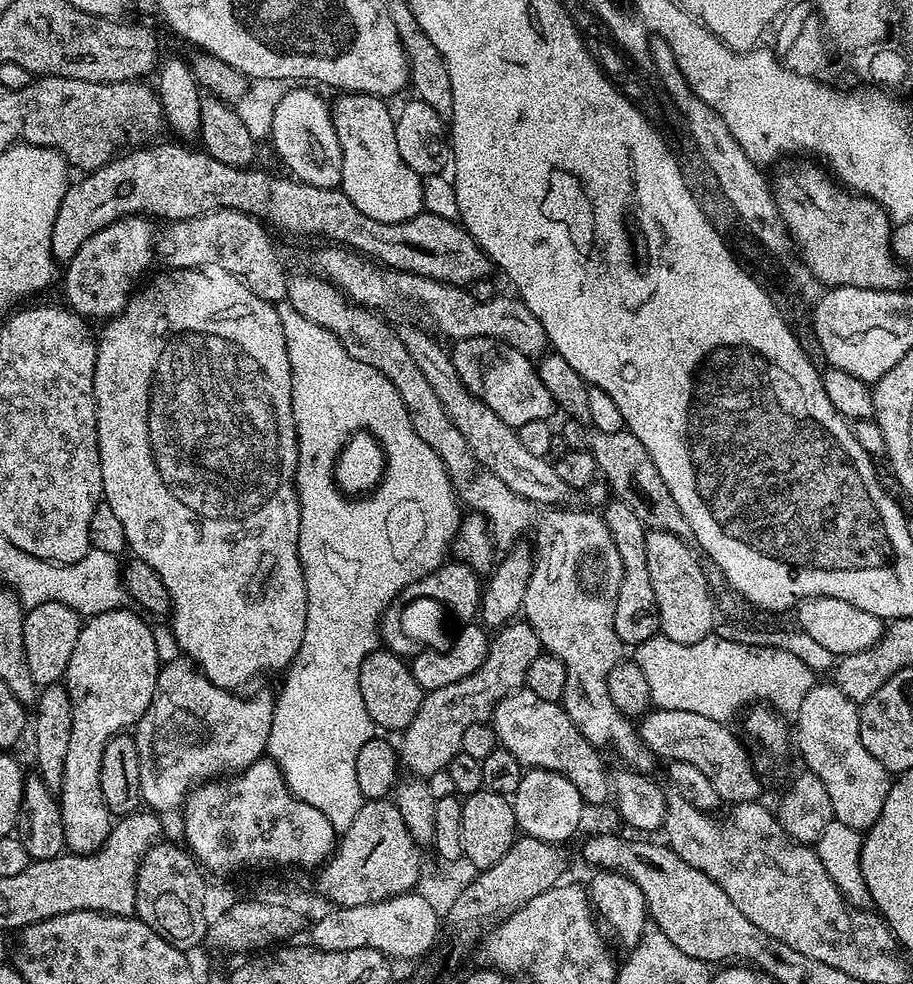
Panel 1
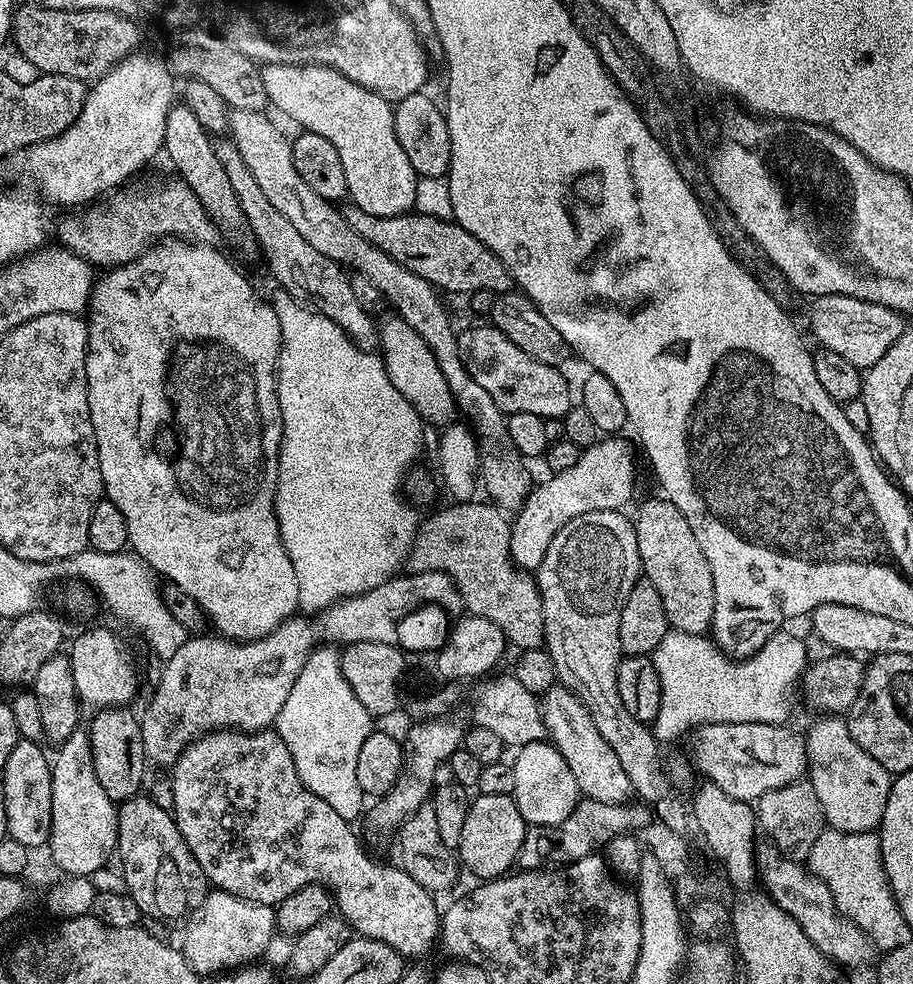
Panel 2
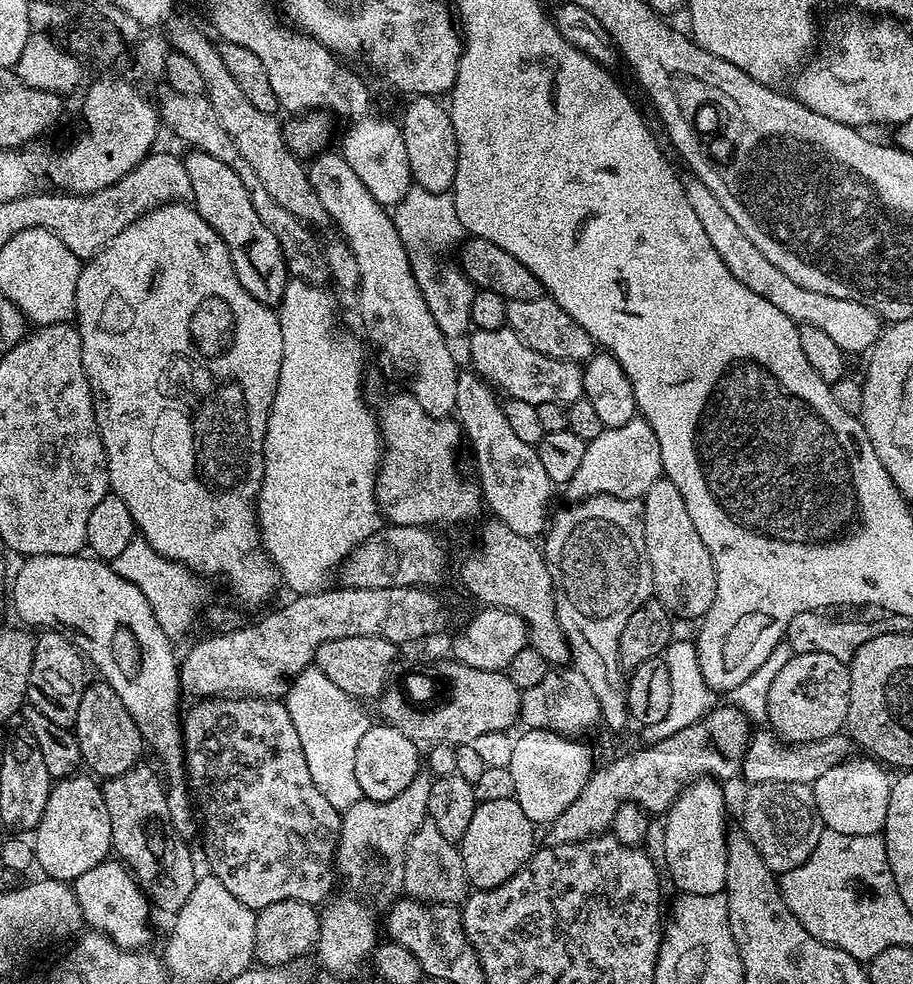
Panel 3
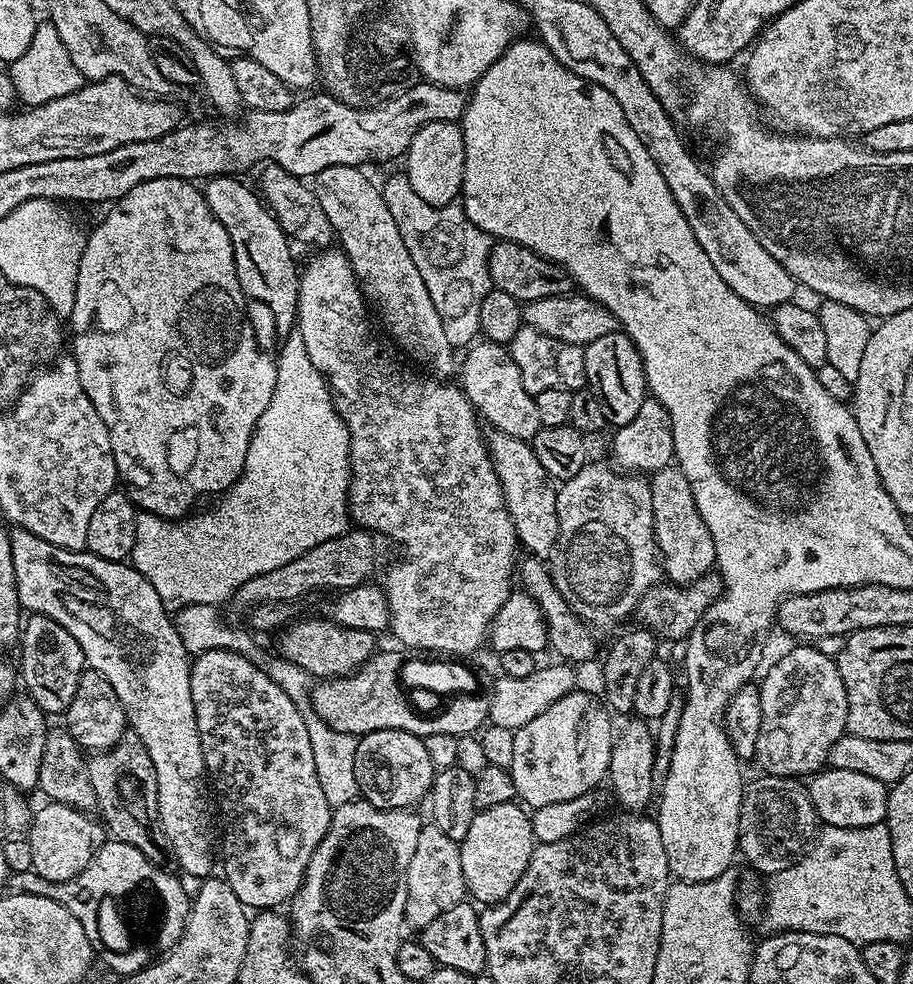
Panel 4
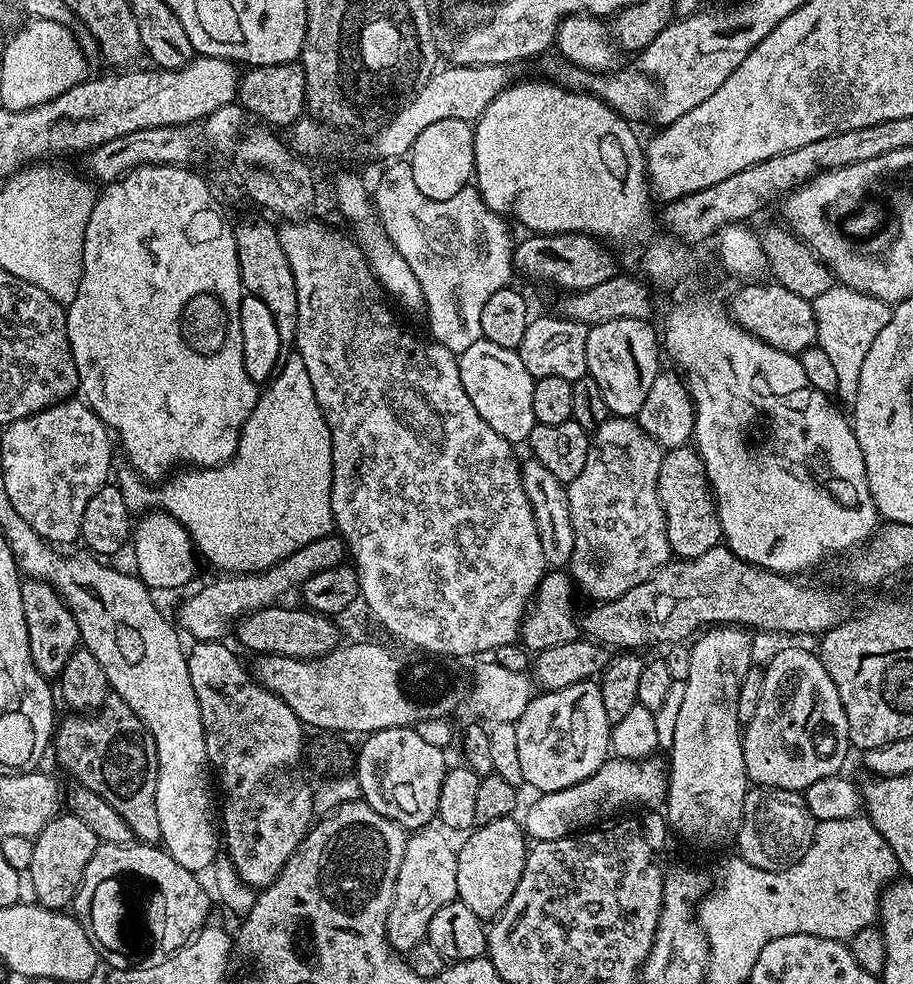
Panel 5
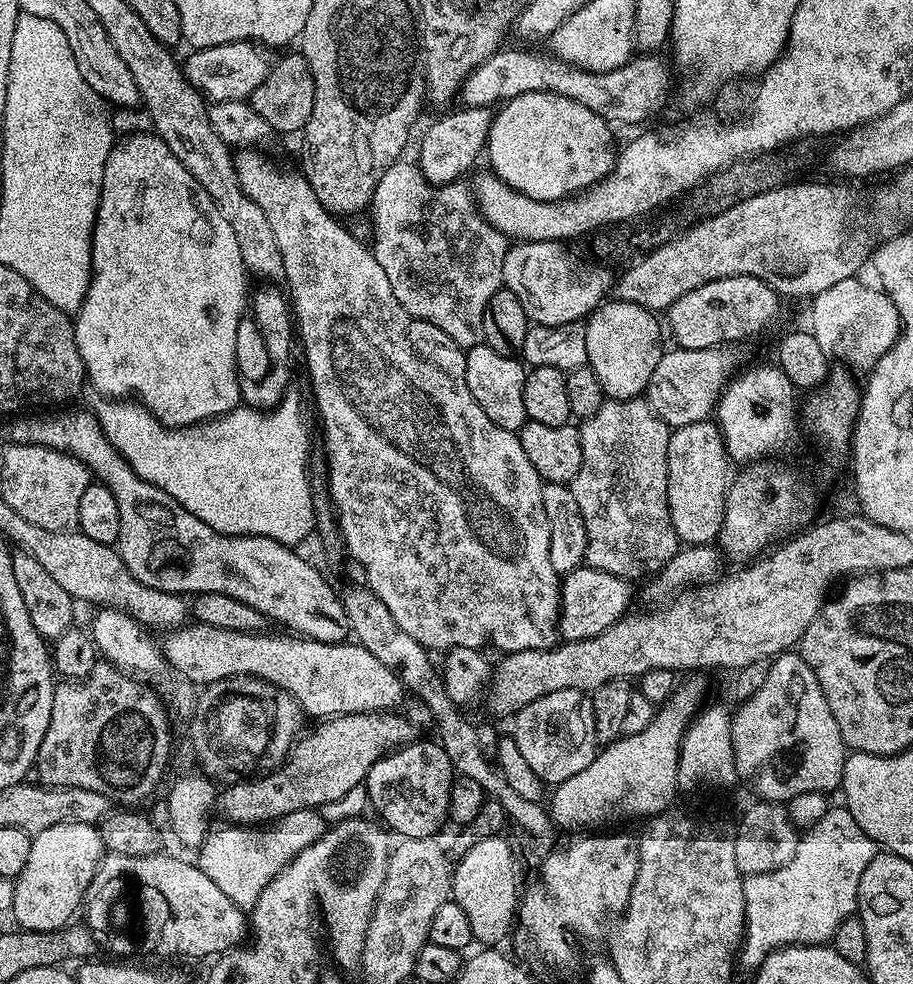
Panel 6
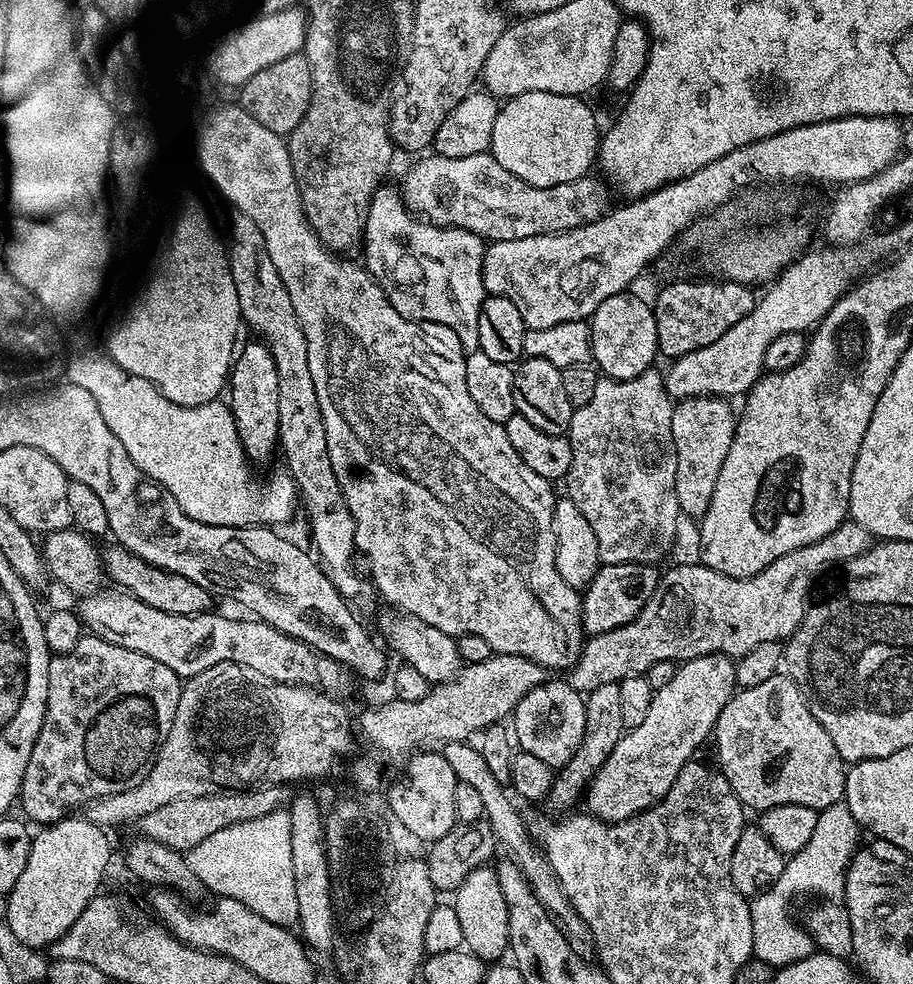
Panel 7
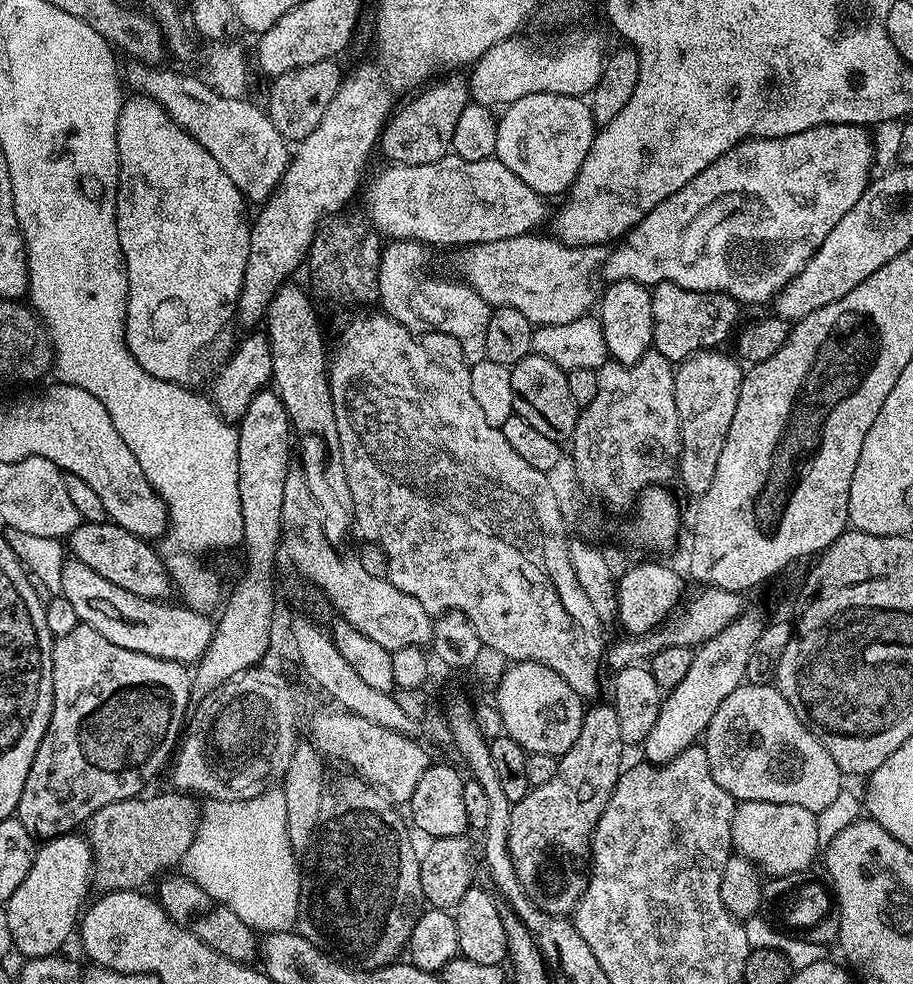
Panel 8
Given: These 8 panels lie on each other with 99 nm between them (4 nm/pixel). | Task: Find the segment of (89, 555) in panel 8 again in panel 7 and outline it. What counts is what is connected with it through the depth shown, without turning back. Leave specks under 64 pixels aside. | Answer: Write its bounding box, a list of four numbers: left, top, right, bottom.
[104,543,214,616]

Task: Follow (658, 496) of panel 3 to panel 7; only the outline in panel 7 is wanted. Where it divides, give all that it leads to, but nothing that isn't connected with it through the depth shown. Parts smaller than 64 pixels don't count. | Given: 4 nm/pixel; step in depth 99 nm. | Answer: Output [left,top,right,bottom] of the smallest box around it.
[670,396,737,518]

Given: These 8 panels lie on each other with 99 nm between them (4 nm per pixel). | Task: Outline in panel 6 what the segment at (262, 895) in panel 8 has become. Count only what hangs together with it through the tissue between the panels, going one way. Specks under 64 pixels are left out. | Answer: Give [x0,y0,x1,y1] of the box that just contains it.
[198,812,326,910]

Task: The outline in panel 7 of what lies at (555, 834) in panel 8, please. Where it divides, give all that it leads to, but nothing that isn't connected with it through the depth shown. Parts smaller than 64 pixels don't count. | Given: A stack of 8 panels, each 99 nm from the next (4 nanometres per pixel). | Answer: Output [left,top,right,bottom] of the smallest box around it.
[546,684,626,808]

